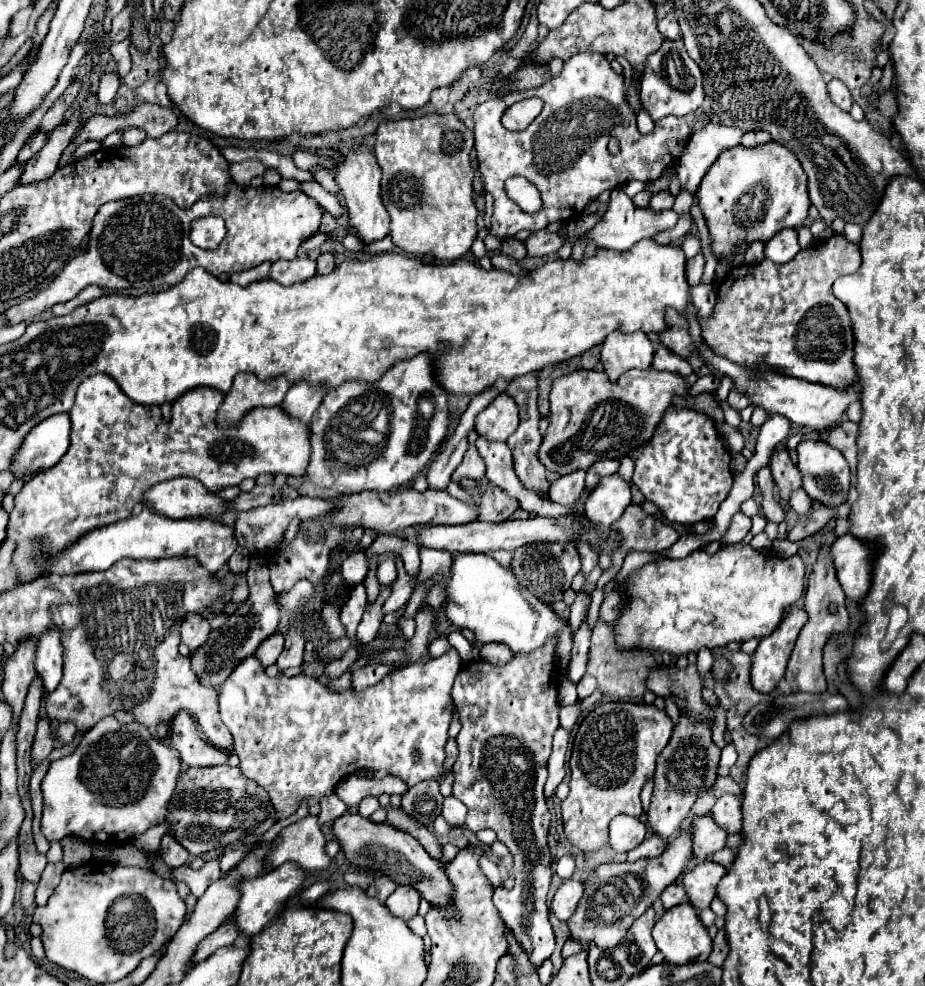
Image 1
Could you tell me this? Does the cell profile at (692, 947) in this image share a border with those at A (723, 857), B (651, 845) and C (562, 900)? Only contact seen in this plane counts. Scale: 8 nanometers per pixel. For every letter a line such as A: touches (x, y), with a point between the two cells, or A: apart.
A: apart
B: apart
C: apart

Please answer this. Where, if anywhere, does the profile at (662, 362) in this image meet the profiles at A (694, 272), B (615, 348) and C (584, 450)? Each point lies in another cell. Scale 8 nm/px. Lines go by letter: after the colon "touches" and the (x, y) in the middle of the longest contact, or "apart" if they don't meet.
A: apart
B: touches (653, 356)
C: touches (667, 371)

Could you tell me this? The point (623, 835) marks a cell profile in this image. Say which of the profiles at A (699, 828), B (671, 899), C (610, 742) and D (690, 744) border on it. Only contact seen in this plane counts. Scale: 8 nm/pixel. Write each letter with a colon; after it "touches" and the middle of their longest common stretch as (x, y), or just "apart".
A: apart
B: apart
C: touches (618, 815)
D: touches (646, 824)

